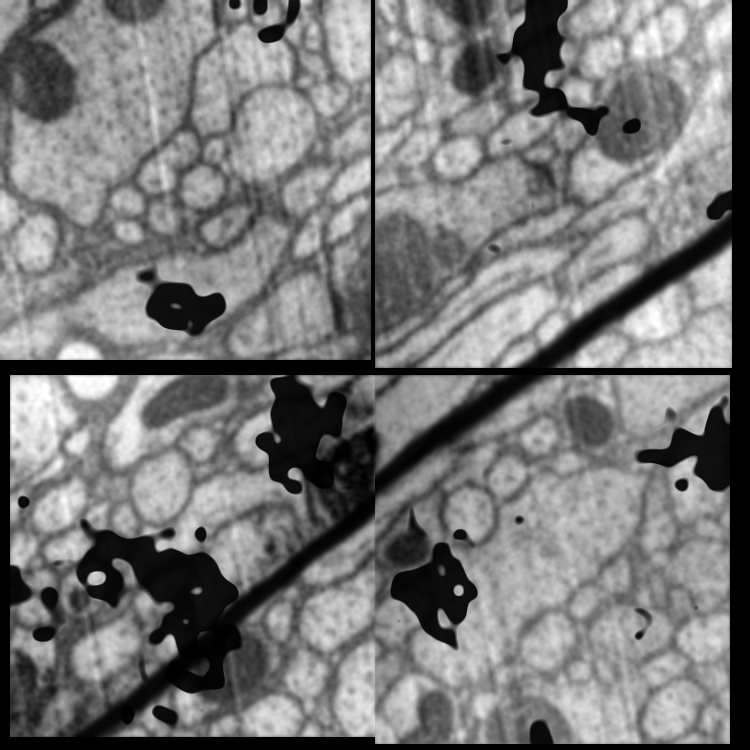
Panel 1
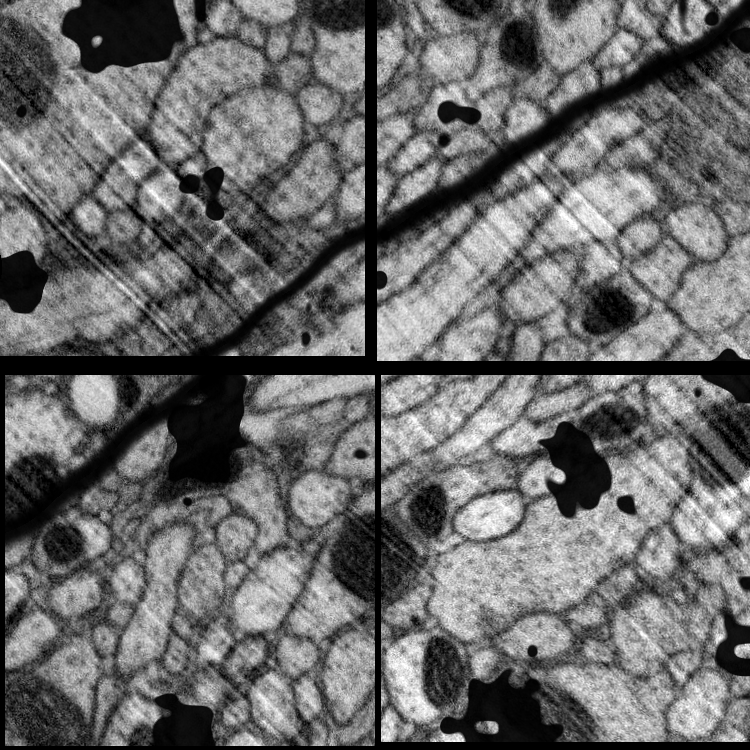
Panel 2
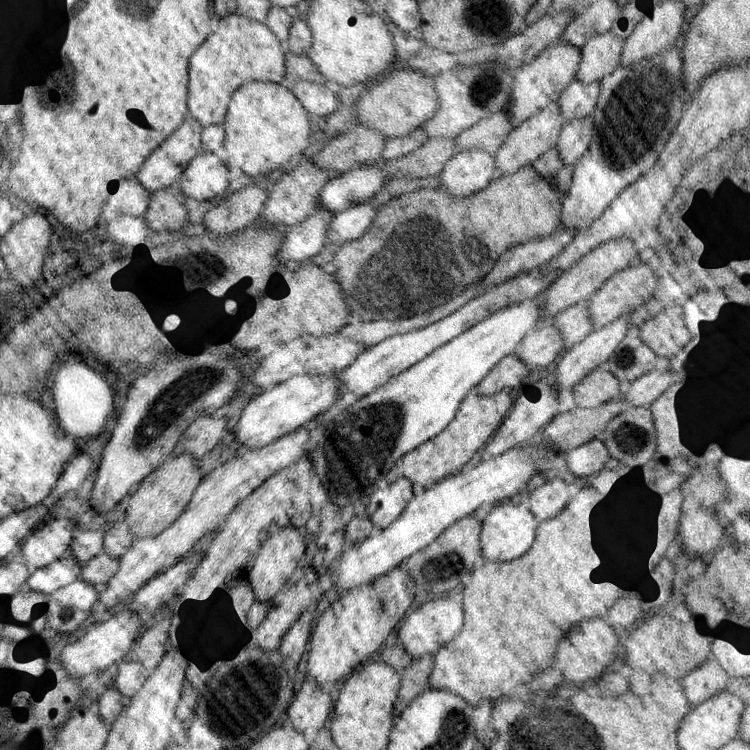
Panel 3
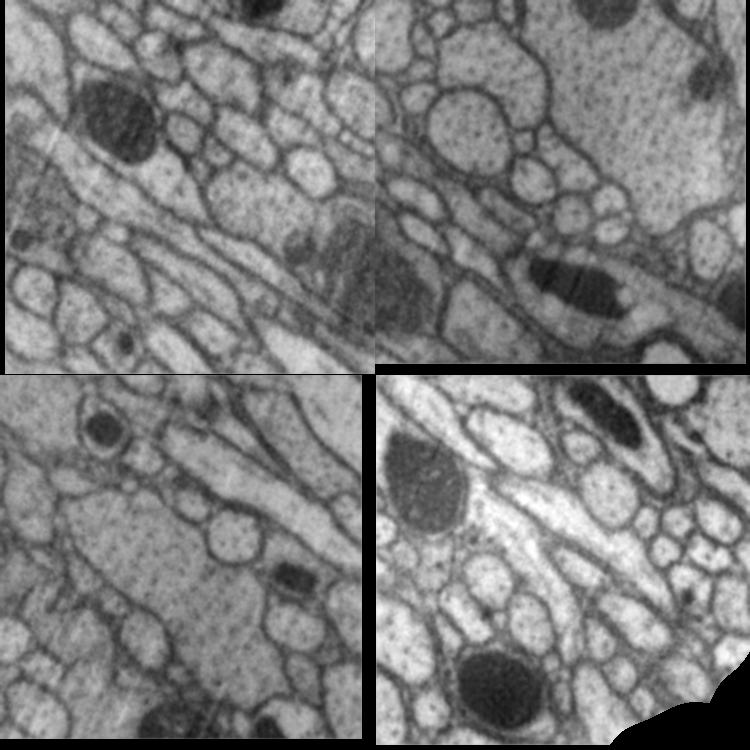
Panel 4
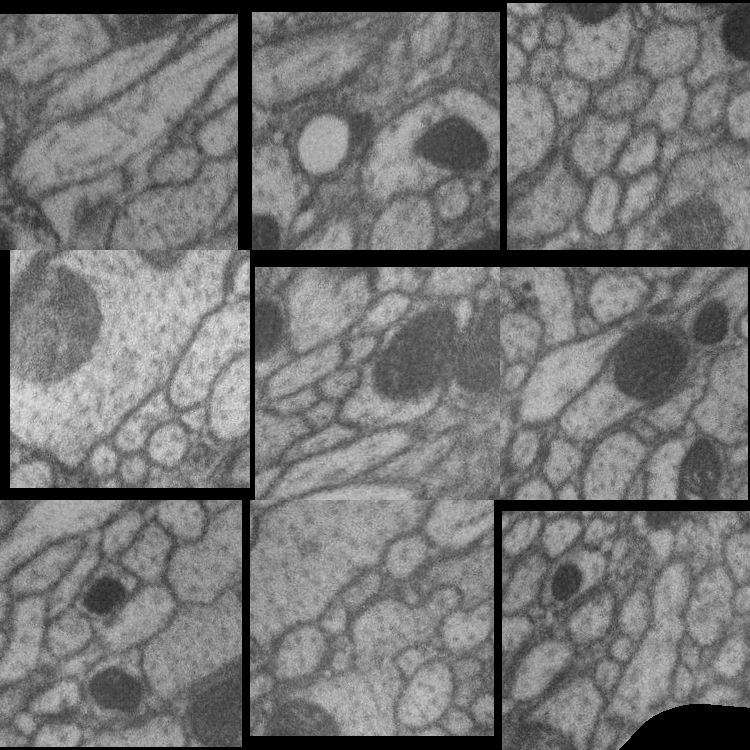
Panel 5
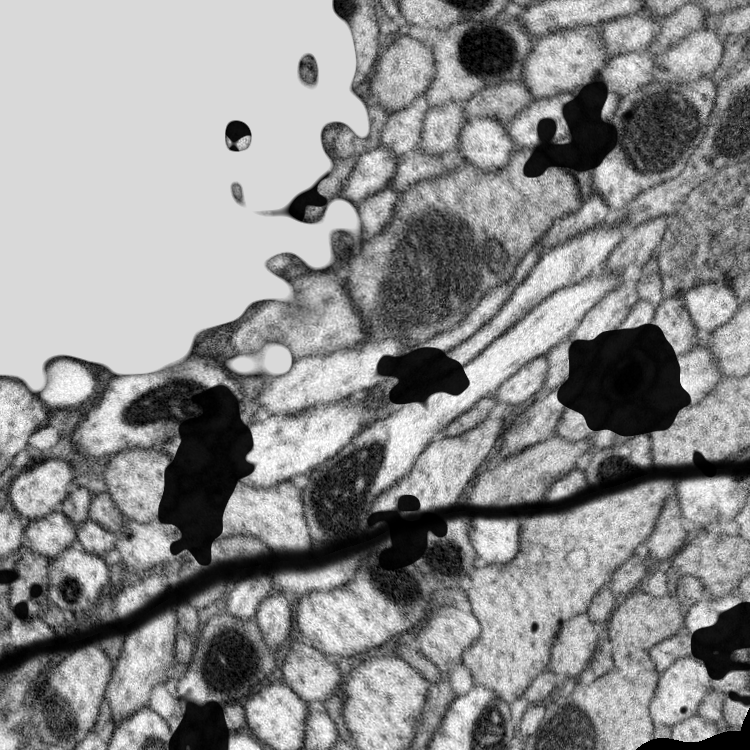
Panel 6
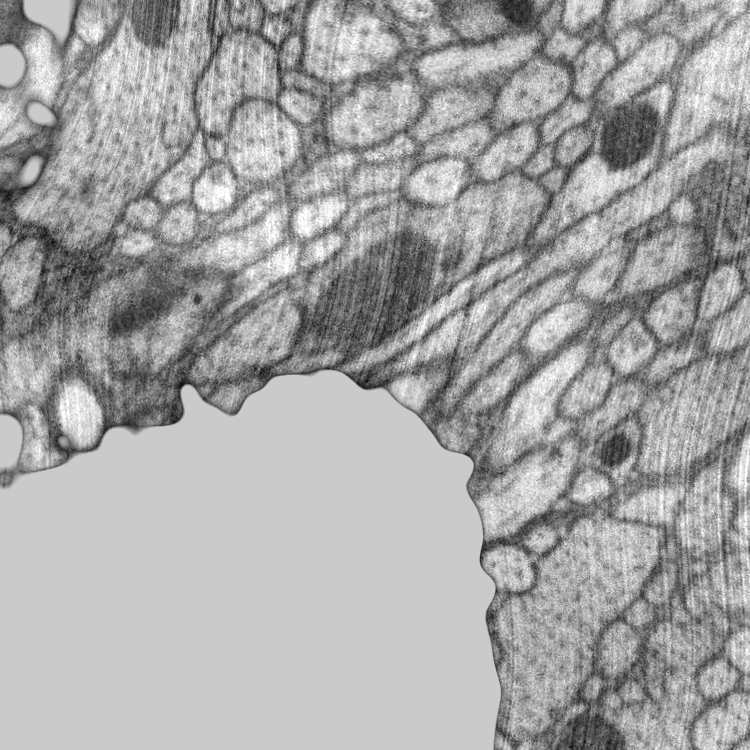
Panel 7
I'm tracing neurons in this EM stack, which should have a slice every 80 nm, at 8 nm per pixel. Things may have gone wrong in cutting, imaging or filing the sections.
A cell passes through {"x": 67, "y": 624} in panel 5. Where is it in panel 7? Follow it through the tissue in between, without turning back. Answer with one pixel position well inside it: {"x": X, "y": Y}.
{"x": 587, "y": 391}

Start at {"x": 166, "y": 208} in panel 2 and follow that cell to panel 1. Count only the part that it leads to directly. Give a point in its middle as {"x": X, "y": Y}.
{"x": 201, "y": 188}

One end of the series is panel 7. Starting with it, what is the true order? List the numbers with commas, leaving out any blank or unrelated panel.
7, 4, 3, 1, 6, 5, 2

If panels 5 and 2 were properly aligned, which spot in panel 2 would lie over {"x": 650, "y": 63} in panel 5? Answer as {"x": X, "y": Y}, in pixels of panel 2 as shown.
{"x": 424, "y": 77}

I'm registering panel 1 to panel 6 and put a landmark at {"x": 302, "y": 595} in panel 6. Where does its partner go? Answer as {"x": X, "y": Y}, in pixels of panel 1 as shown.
{"x": 303, "y": 600}

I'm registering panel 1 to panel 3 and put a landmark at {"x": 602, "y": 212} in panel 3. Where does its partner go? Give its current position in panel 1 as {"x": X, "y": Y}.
{"x": 600, "y": 205}

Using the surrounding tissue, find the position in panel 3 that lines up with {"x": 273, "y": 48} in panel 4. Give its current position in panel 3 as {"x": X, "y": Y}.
{"x": 487, "y": 66}

